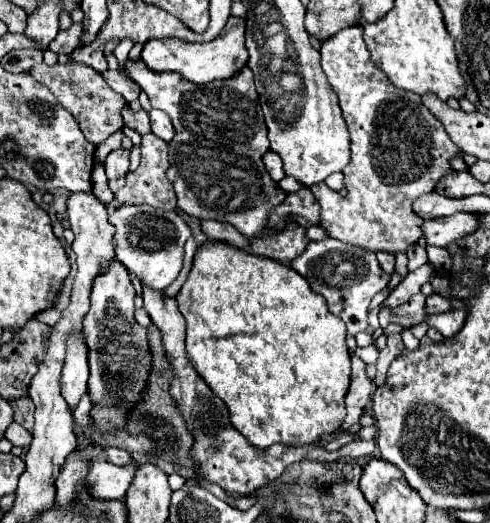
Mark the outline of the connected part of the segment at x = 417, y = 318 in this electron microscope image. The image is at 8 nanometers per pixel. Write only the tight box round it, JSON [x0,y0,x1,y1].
[379,292,427,328]

